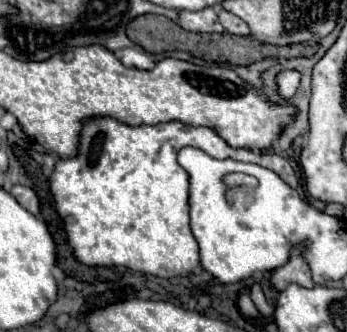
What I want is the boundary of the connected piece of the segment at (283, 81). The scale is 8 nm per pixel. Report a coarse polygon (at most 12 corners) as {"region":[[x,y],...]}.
{"region":[[281,70],[277,94],[289,100],[301,82],[301,72]]}

